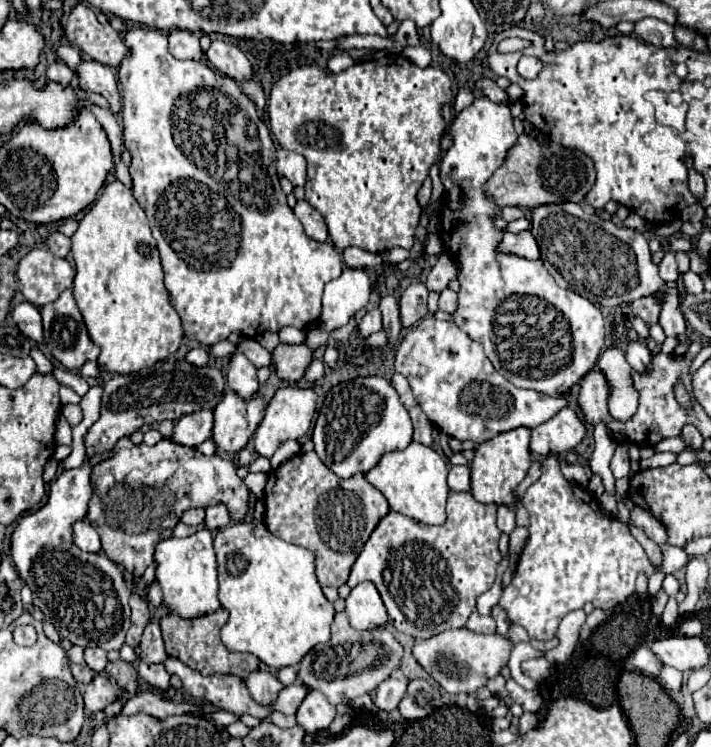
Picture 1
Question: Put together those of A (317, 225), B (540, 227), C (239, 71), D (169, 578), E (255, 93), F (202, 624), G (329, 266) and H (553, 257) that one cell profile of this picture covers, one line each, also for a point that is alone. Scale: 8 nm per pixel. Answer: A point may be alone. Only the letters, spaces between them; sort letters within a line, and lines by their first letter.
A
B H
C
D
E
F
G

